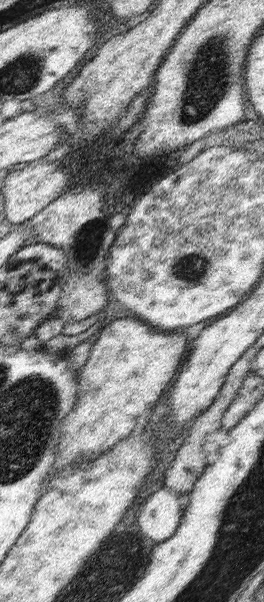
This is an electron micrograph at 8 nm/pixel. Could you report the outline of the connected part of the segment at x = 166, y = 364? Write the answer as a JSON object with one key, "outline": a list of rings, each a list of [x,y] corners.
{"outline":[[[135,316],[119,318],[119,320],[114,320],[108,324],[107,328],[101,328],[101,331],[99,331],[99,338],[91,347],[87,362],[78,372],[77,402],[75,403],[74,410],[71,411],[71,414],[67,415],[67,420],[63,420],[63,426],[61,426],[61,432],[59,432],[58,436],[59,446],[57,446],[57,450],[55,450],[55,462],[52,464],[49,475],[57,470],[62,470],[65,466],[69,466],[69,464],[75,462],[77,458],[81,458],[81,460],[95,460],[95,458],[89,458],[89,456],[101,456],[104,452],[111,450],[119,440],[123,440],[123,438],[127,439],[127,437],[129,437],[129,434],[131,434],[133,428],[135,428],[135,424],[137,424],[137,418],[139,418],[147,408],[155,406],[155,402],[161,398],[161,392],[165,390],[165,386],[167,386],[171,378],[175,376],[175,370],[177,370],[179,364],[181,364],[181,358],[183,358],[187,340],[185,340],[183,334],[179,334],[179,330],[177,330],[175,334],[173,334],[173,332],[175,331],[157,332],[150,324],[147,324],[145,321],[140,320]]]}

